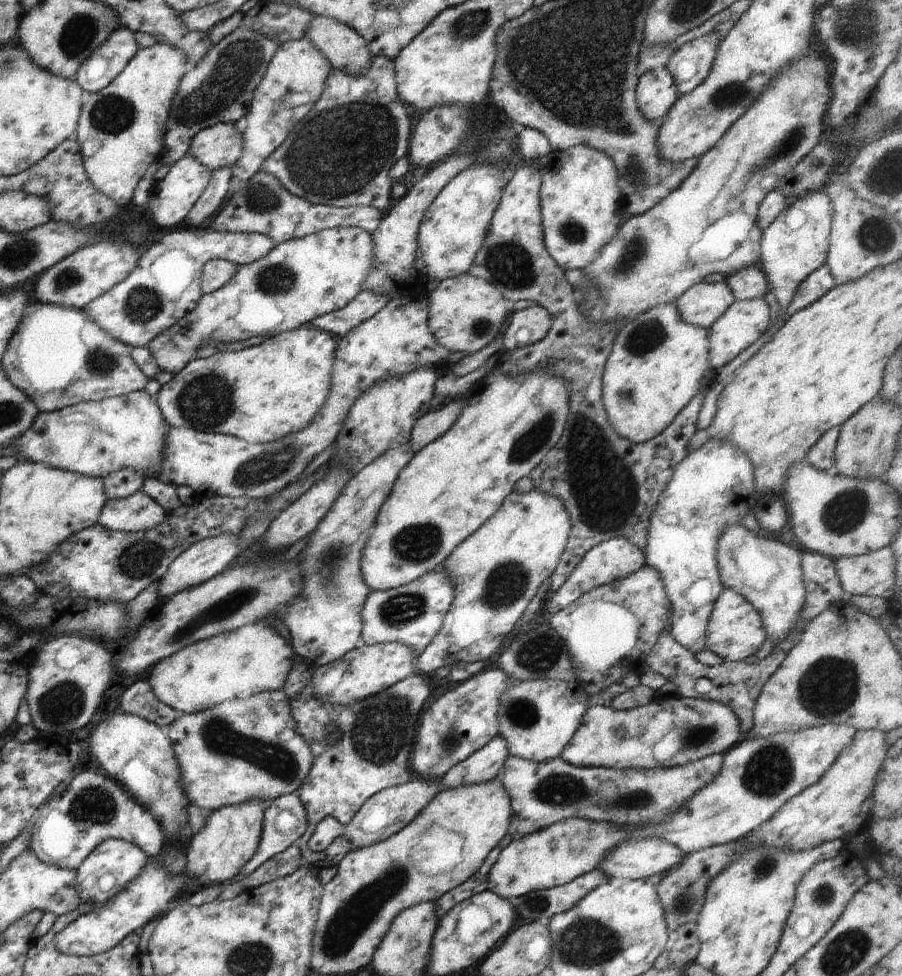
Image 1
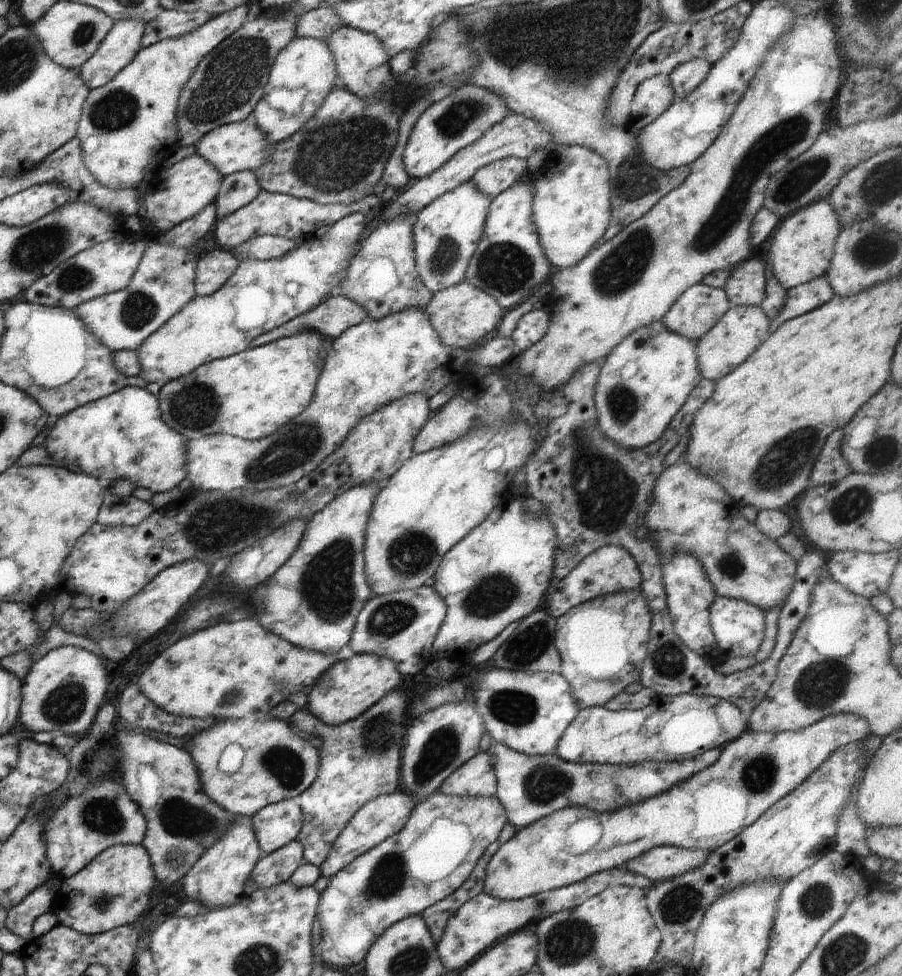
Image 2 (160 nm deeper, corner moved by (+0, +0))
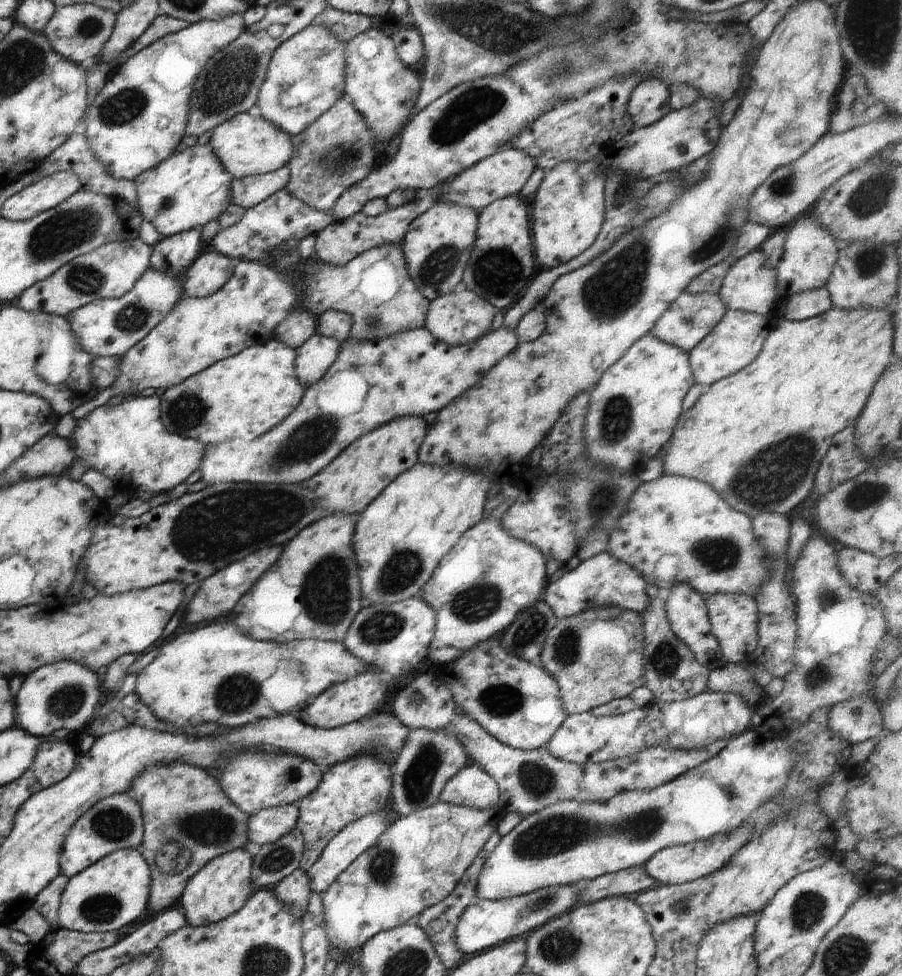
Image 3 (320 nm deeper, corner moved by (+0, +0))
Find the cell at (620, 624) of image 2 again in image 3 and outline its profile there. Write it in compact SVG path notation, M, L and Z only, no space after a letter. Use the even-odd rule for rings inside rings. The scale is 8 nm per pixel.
M594 606L585 612L580 612L575 616L570 616L570 618L562 618L557 620L557 624L552 628L544 646L542 646L542 654L540 660L542 660L542 669L548 672L560 686L560 698L562 698L562 703L564 704L564 710L566 710L566 715L572 715L577 713L591 712L594 708L608 704L612 700L617 700L620 698L629 697L632 690L636 690L640 686L644 686L644 668L643 668L643 649L644 649L644 620L641 613L632 612L632 610L622 610L620 606Z

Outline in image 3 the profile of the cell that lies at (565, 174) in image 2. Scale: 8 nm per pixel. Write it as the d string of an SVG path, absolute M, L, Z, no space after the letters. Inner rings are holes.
M596 159L587 162L568 160L567 162L556 164L554 168L545 172L542 184L540 184L538 191L529 201L534 256L536 256L540 270L554 269L562 264L567 264L594 244L605 220L606 206L604 200L606 200L606 196L604 192L606 190L606 179L606 174L598 166Z

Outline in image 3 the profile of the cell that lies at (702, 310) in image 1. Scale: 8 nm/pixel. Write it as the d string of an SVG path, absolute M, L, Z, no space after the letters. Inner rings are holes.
M685 291L670 304L670 308L662 314L649 334L652 334L658 340L662 340L662 342L666 342L666 344L672 344L672 346L690 353L692 348L695 348L710 334L714 325L719 324L726 312L726 306L722 303L718 294L708 292L691 294Z

